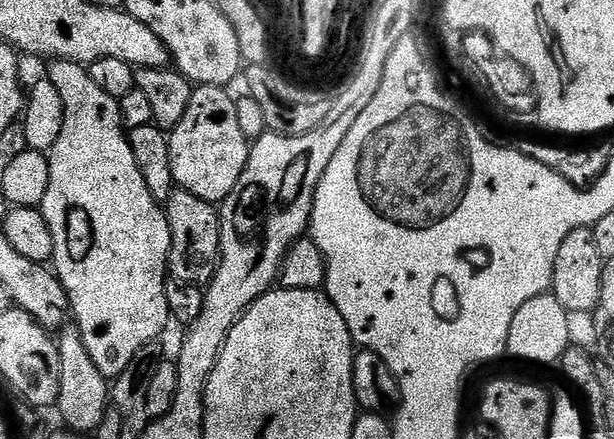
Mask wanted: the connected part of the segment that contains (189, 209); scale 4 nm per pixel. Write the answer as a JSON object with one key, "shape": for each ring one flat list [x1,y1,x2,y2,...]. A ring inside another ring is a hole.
{"shape":[[177,188,169,201,164,203,163,209,173,241,173,246,169,249,168,277,187,280,196,286,208,284,217,271,221,256,221,215,218,207,191,192]]}

